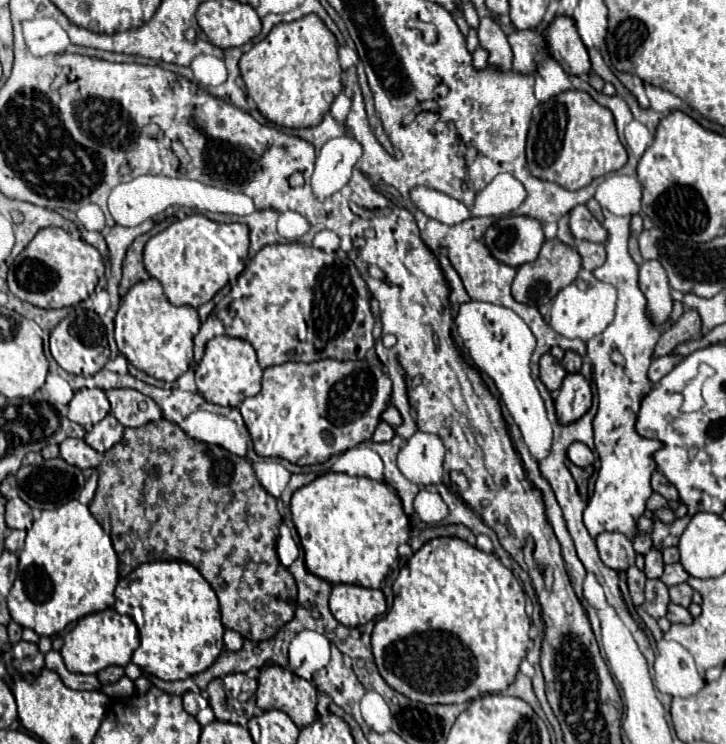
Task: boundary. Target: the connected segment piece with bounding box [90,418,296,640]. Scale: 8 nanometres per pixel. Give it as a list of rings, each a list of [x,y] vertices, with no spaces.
[[[162,418],[158,422],[148,422],[140,428],[126,428],[122,440],[116,446],[112,446],[108,452],[104,452],[104,460],[98,466],[98,474],[100,474],[100,480],[98,480],[96,496],[90,502],[90,512],[100,522],[104,532],[110,534],[110,538],[114,542],[114,550],[116,550],[118,560],[120,560],[120,576],[122,578],[128,576],[132,570],[136,570],[140,564],[146,564],[152,560],[188,560],[192,566],[200,568],[202,576],[216,590],[216,596],[220,600],[224,626],[240,632],[244,638],[248,638],[248,640],[270,640],[284,624],[288,624],[294,618],[296,582],[294,582],[292,574],[288,572],[288,568],[284,568],[276,556],[276,540],[278,540],[278,528],[282,524],[282,518],[280,518],[278,508],[276,508],[276,498],[262,488],[262,484],[258,482],[258,478],[254,474],[252,464],[246,458],[240,458],[240,456],[236,456],[236,454],[232,454],[220,446],[196,442],[190,436],[184,436],[184,432],[180,432],[180,428],[176,424]]]

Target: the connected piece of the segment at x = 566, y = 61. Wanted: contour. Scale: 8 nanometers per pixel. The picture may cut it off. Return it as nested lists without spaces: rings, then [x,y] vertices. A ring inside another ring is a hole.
[[[556,16],[548,26],[546,40],[552,56],[556,56],[558,64],[566,72],[572,72],[576,76],[584,76],[590,72],[590,56],[572,18]]]

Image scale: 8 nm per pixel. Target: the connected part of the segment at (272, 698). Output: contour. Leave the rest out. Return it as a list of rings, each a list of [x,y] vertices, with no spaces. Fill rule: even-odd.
[[[264,666],[260,668],[258,676],[258,692],[256,692],[256,706],[260,710],[282,710],[286,712],[298,728],[304,728],[316,720],[316,702],[318,702],[318,690],[312,682],[296,676],[292,670],[282,666]]]

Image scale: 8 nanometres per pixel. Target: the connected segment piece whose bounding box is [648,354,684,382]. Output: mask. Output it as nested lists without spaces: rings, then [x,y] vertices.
[[[666,354],[666,356],[662,356],[662,358],[656,358],[656,360],[652,362],[652,366],[650,366],[650,372],[648,372],[650,380],[652,380],[652,382],[658,382],[658,380],[660,380],[662,376],[666,376],[682,358],[684,358],[684,356],[680,356],[680,354]]]

